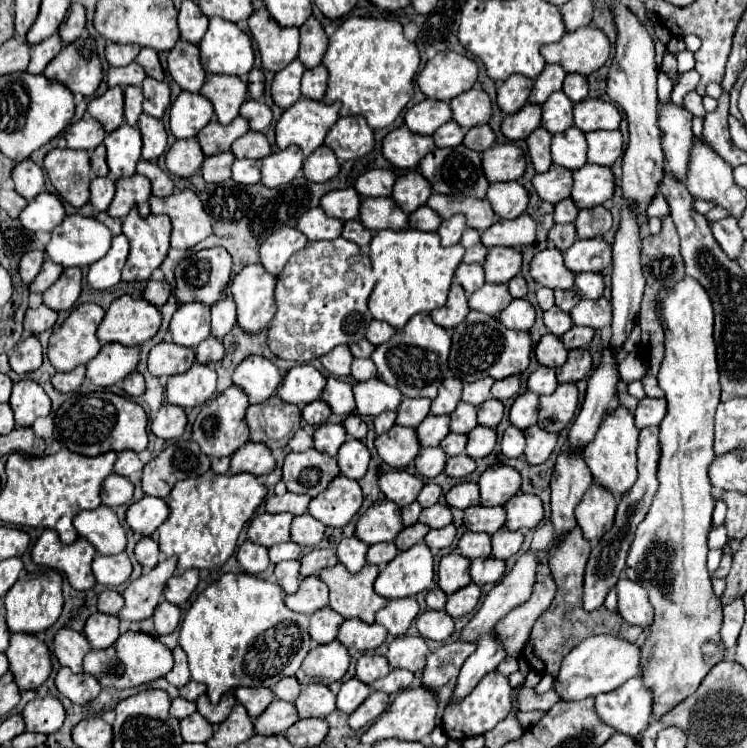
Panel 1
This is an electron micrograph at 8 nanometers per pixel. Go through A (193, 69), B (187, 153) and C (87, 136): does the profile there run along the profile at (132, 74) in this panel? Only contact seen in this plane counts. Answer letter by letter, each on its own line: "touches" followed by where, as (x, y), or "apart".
A: apart
B: apart
C: apart

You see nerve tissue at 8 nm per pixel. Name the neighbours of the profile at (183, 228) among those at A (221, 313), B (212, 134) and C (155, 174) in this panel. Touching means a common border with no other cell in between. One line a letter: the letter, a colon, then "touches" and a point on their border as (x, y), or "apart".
A: apart
B: apart
C: touches (162, 196)

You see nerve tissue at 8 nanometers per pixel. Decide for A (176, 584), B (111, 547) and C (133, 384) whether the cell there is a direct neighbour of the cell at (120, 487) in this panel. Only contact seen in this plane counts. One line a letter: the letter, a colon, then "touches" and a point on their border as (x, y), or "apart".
A: apart
B: touches (108, 505)
C: apart

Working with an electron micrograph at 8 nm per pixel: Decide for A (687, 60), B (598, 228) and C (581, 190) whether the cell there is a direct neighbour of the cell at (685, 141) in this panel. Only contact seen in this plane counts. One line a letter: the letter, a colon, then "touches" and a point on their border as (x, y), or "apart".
A: apart
B: apart
C: apart

